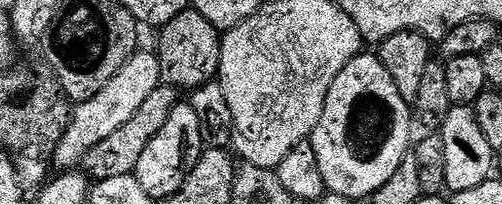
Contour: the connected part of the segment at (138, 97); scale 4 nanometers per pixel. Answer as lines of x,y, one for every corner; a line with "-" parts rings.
153,51
135,52
132,59
122,67
120,74
116,74
116,78
112,78
112,82
108,82
108,86
104,86
104,90
100,90
100,94
96,94
96,98
77,105
71,111
70,125
60,146
54,151
53,163
59,164
59,169
62,170
77,169
81,165
82,159
93,148
100,146
100,142
104,142
106,138
112,138
112,134
116,134
116,130
120,130
120,126
132,122
132,114
136,114
136,110
140,110
143,102
161,84
162,75
157,55

